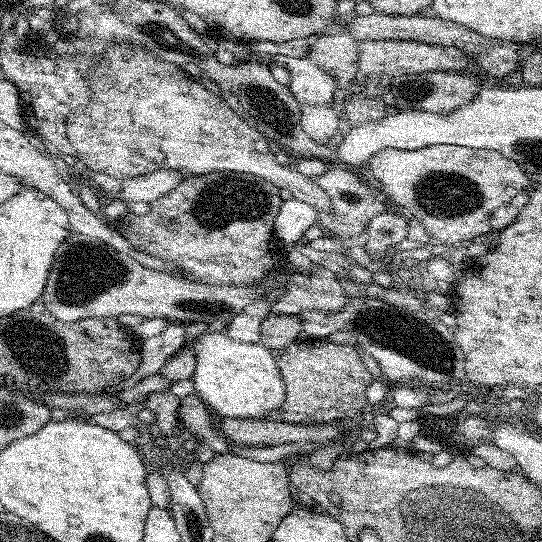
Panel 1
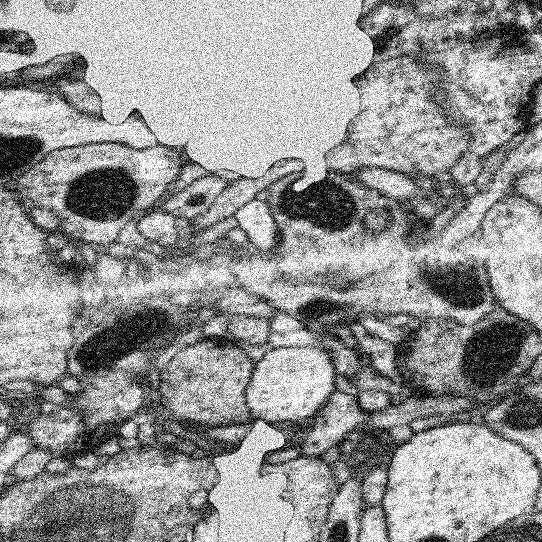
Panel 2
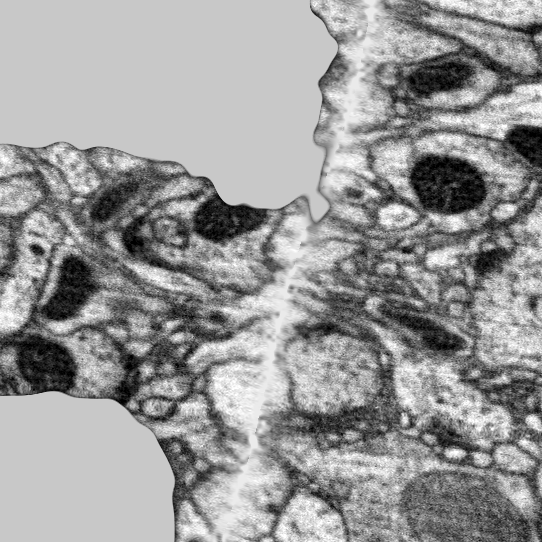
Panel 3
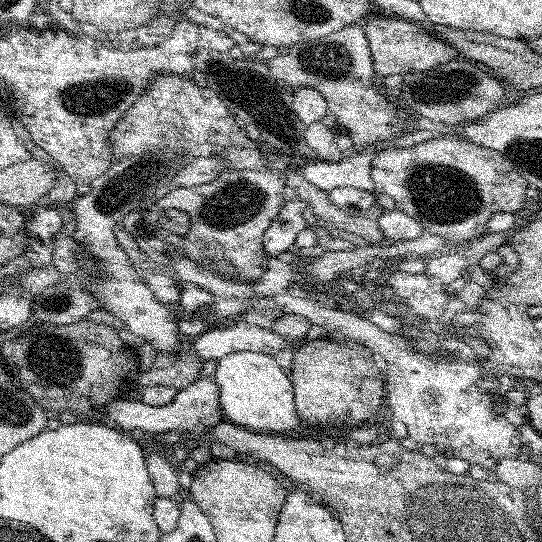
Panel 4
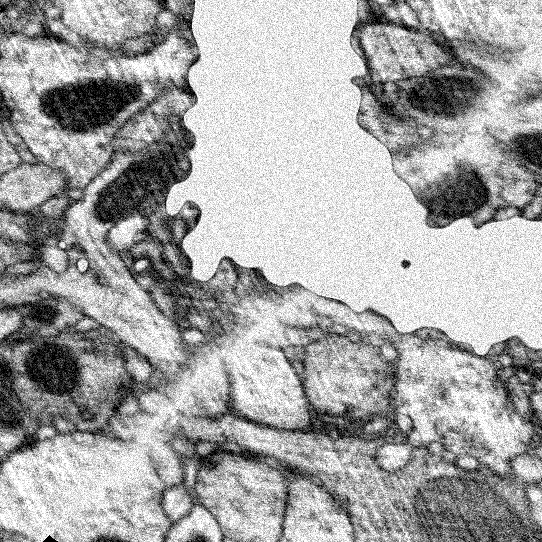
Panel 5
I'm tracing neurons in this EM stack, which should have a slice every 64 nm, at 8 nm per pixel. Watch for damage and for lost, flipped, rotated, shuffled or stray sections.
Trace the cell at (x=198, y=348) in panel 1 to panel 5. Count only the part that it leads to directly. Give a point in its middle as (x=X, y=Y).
(x=265, y=389)

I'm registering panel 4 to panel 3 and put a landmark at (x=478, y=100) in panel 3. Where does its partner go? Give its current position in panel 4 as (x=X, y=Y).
(x=476, y=110)

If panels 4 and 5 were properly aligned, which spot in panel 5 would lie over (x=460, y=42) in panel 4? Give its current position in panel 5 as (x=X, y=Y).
(x=454, y=49)

